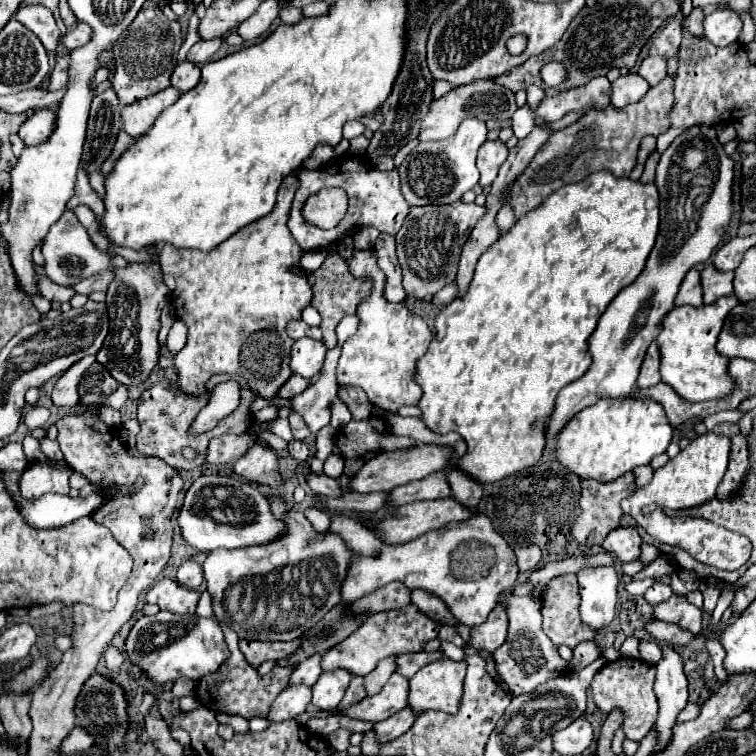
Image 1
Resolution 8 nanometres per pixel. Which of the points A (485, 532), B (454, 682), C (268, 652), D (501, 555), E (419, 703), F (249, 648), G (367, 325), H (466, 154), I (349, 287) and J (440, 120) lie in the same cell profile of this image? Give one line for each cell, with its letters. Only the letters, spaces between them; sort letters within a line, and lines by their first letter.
A D
B E
C F
G
H
I
J

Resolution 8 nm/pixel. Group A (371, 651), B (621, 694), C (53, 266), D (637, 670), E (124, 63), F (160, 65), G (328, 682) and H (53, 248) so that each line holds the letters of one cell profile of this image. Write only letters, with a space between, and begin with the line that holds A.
A
B D
C H
E F
G

